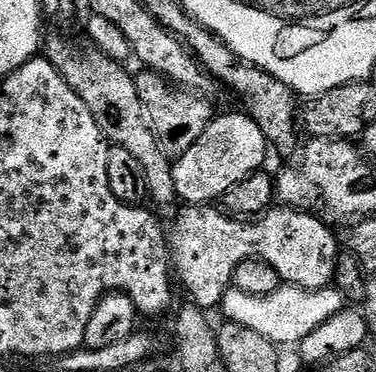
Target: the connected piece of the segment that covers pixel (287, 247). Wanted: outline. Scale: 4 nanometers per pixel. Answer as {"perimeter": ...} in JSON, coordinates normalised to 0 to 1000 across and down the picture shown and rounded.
{"perimeter":[[[503,548],[484,562],[487,583],[476,591],[476,648],[465,656],[465,720],[481,750],[497,761],[505,804],[527,828],[580,831],[593,812],[593,793],[614,772],[620,726],[641,715],[646,699],[699,699],[726,726],[737,726],[755,766],[819,774],[838,785],[867,774],[891,750],[891,710],[902,702],[907,664],[880,637],[880,624],[824,567],[761,554],[731,554],[707,575],[686,583],[684,597],[660,597],[606,575],[590,556],[561,548]]]}

